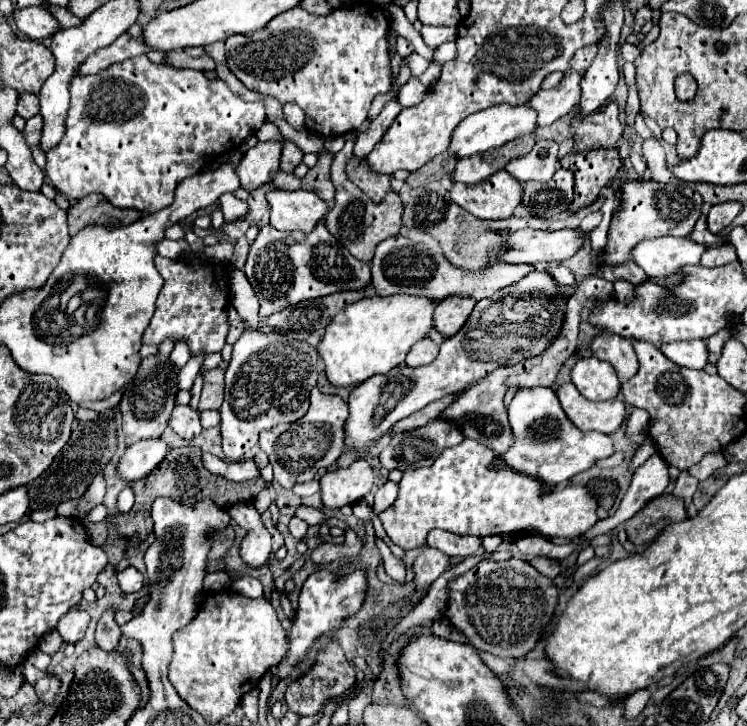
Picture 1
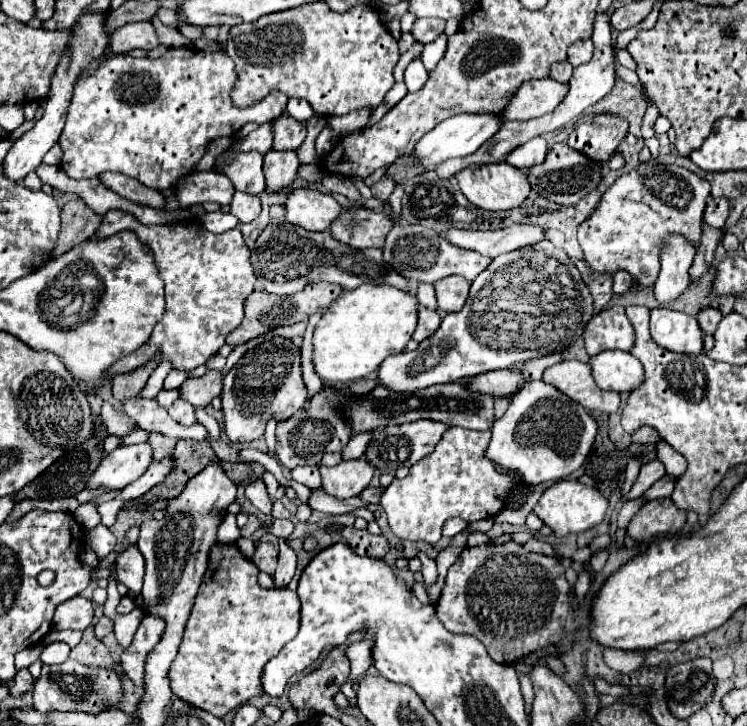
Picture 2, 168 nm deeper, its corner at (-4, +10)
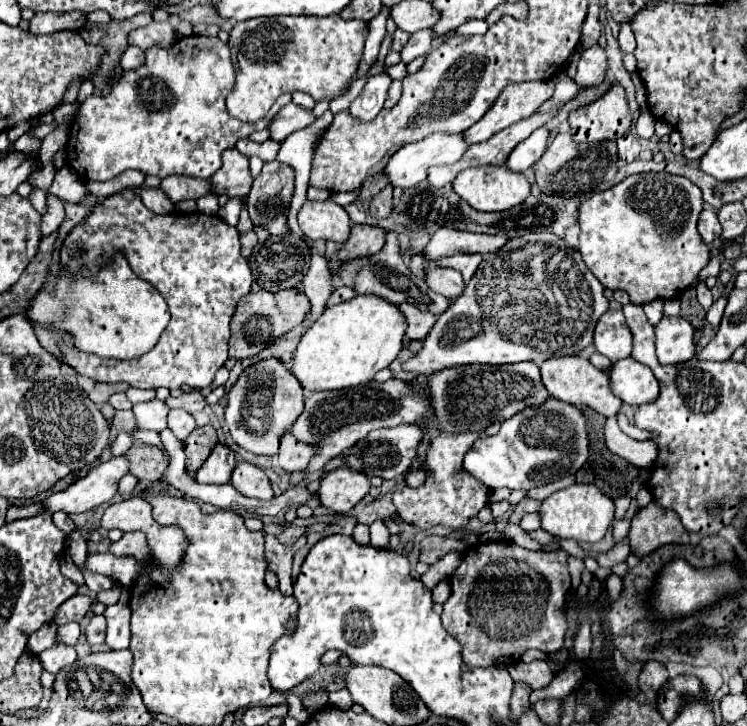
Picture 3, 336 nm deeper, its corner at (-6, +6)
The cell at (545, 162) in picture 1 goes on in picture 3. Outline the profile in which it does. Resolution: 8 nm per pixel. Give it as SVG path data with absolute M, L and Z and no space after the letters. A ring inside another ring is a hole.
M545 126L537 128L527 140L515 146L515 150L507 158L507 166L513 172L525 172L527 168L531 168L543 156L547 148L547 138L549 138L549 130Z

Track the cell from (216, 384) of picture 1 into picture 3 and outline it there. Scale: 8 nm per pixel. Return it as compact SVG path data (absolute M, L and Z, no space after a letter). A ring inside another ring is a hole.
M193 390L193 392L187 392L187 394L171 394L167 400L165 400L165 404L169 406L169 408L183 408L183 410L187 410L187 412L199 412L199 410L203 410L203 406L205 406L205 398L197 392L197 390Z

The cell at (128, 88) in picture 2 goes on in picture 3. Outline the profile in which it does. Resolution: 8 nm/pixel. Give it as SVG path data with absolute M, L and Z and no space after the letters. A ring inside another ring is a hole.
M189 36L173 42L167 48L153 46L145 52L145 64L137 70L123 72L115 82L113 90L105 96L89 96L71 124L71 140L67 144L67 164L83 180L111 180L117 174L137 168L143 174L153 174L167 178L173 174L185 174L195 178L211 178L221 166L221 154L227 148L235 148L239 138L247 138L257 130L263 130L271 124L275 114L291 102L291 94L281 94L271 106L269 114L255 122L239 122L229 116L225 108L225 98L233 90L235 68L231 62L229 46L217 36Z

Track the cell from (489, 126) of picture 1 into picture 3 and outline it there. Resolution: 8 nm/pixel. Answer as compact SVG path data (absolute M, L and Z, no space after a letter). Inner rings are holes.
M431 134L431 136L423 138L423 142L407 144L399 152L395 152L391 156L391 160L387 162L383 174L389 178L391 186L399 186L405 190L405 188L411 188L411 186L423 182L427 178L427 168L457 162L465 150L467 150L467 144L465 144L463 134Z

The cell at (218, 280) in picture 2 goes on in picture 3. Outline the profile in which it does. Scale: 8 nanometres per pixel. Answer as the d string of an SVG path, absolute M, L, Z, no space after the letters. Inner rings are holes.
M137 188L121 190L119 194L111 194L111 198L103 198L91 214L79 222L61 242L59 248L59 264L61 272L75 276L95 276L99 268L107 266L115 254L123 254L127 262L131 262L131 270L143 278L145 282L153 284L165 302L169 304L169 326L163 330L159 342L149 350L147 354L133 358L133 360L107 360L99 358L95 354L87 354L75 348L73 338L69 332L61 336L59 350L65 358L65 362L81 376L93 378L95 382L129 382L133 388L159 388L165 386L171 392L179 390L181 386L189 388L209 388L213 384L215 372L225 364L227 356L227 342L229 342L229 322L237 308L239 298L249 294L251 290L251 268L249 262L241 256L241 244L239 244L239 232L235 226L229 226L219 216L207 216L207 222L203 216L197 214L167 214L159 216L147 210L147 206L141 202Z

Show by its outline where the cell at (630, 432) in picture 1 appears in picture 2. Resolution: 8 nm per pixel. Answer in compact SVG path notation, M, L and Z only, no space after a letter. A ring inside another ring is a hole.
M641 426L641 428L637 428L633 434L631 434L631 440L635 442L635 444L657 444L659 442L660 436L657 434L657 430L655 428L651 428L651 426Z

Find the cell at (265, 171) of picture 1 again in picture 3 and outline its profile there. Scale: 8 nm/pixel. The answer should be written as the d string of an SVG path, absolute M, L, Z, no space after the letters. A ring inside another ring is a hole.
M231 148L223 152L223 166L211 176L211 190L215 194L233 196L247 196L251 190L251 174L249 174L249 160L239 150Z

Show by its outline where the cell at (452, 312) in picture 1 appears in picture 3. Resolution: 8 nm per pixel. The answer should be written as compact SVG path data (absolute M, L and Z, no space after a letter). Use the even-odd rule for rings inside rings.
M429 268L427 270L427 276L425 276L425 282L439 294L445 294L447 298L455 300L465 284L463 284L463 278L457 270L451 270L451 268Z

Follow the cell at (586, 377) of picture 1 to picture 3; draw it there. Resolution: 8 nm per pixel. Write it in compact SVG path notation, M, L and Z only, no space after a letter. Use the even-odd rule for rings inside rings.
M631 356L615 362L609 372L609 378L611 388L625 404L641 406L653 402L659 396L659 382L653 376L651 368L639 364Z

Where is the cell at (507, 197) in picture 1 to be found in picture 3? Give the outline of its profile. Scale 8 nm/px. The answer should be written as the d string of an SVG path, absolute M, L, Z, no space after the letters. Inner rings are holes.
M477 166L477 168L467 168L463 170L455 182L453 182L453 190L475 210L483 210L483 212L503 212L509 210L521 202L525 202L525 198L531 192L531 184L525 178L525 174L521 172L511 172L507 166Z

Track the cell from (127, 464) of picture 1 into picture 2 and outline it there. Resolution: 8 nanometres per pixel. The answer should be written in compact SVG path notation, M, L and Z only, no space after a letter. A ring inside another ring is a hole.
M149 442L133 446L117 446L109 456L105 456L99 468L87 482L87 488L107 486L111 490L123 490L129 482L135 482L153 462L153 448Z

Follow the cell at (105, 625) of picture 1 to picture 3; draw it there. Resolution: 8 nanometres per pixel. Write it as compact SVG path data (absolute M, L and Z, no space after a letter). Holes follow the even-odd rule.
M93 616L87 630L85 630L85 636L87 636L87 642L91 646L103 644L105 642L105 618L103 616Z

